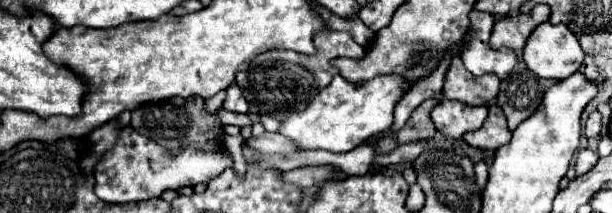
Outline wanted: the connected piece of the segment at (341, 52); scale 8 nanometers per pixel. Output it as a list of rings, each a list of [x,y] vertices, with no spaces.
[[[323,30],[315,34],[315,46],[317,54],[307,56],[299,54],[293,50],[269,50],[253,58],[251,66],[243,72],[237,72],[237,84],[241,86],[245,100],[249,102],[249,112],[253,114],[269,114],[277,120],[285,120],[291,112],[301,112],[309,104],[311,98],[323,90],[331,78],[339,72],[331,60],[347,56],[347,58],[363,58],[365,50],[363,46],[357,46],[353,38],[345,32],[333,32],[333,30]]]

